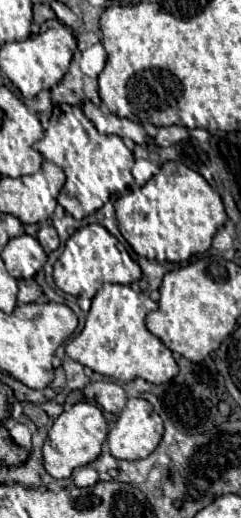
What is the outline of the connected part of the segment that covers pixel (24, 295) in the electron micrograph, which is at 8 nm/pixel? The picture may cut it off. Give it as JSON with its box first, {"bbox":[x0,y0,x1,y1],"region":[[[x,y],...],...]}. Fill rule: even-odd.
{"bbox":[17,280,43,304],"region":[[[19,280],[19,290],[17,294],[17,300],[19,304],[27,304],[37,302],[39,296],[43,294],[39,284],[35,280]]]}

